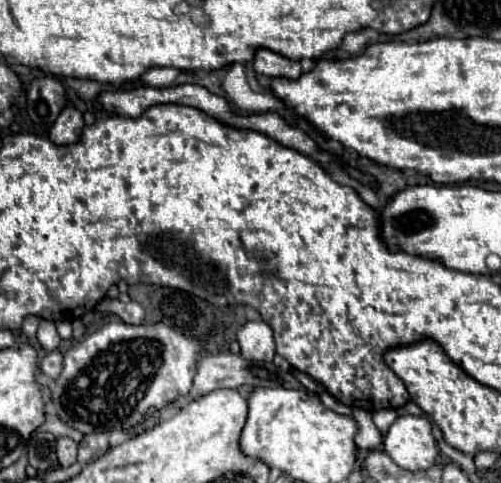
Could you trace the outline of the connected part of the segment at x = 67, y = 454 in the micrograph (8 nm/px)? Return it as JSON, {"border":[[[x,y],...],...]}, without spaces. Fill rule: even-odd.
{"border":[[[70,437],[58,439],[56,455],[58,455],[58,461],[62,467],[70,467],[72,463],[76,463],[76,449],[78,449],[78,443],[74,443]]]}

